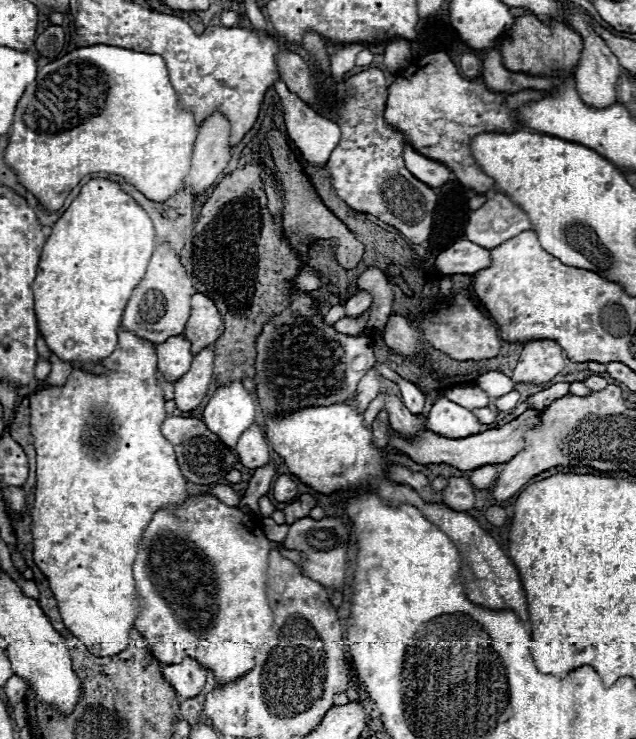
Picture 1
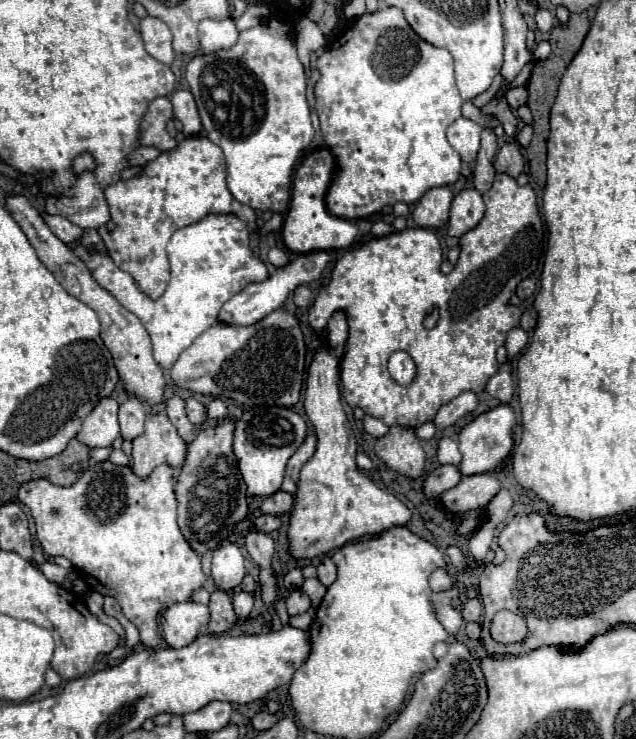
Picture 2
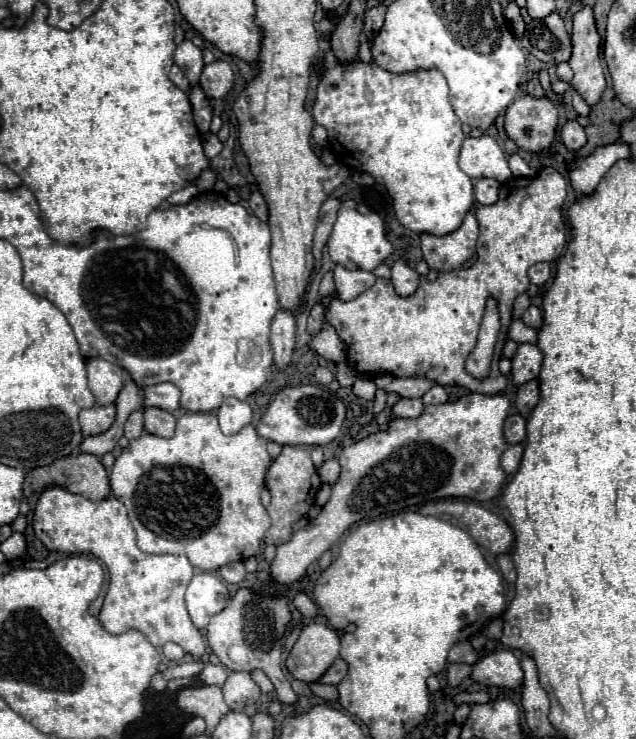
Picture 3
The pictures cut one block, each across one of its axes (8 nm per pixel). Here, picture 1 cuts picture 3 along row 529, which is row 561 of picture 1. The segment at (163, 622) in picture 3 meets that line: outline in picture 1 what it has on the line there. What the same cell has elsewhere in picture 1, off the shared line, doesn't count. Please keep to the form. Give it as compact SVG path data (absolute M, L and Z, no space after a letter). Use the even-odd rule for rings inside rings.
M118 330L118 346L116 350L102 360L102 366L108 368L106 376L104 374L92 374L74 368L72 374L68 376L66 384L62 386L44 386L36 394L32 394L32 416L30 416L30 428L32 428L32 438L34 438L34 448L36 448L36 500L32 508L32 540L34 540L34 562L42 570L42 574L50 582L50 590L54 592L54 598L58 600L58 608L64 620L64 626L94 654L94 656L112 656L116 652L122 652L128 642L128 634L134 628L134 620L140 614L140 604L136 598L136 584L132 578L132 562L136 558L136 550L142 538L142 530L148 526L152 514L160 508L166 506L176 506L182 504L188 494L186 494L186 478L182 476L176 454L172 444L162 436L160 426L166 420L166 408L164 408L164 392L162 386L158 384L156 378L156 346L136 334L130 334L126 330Z

